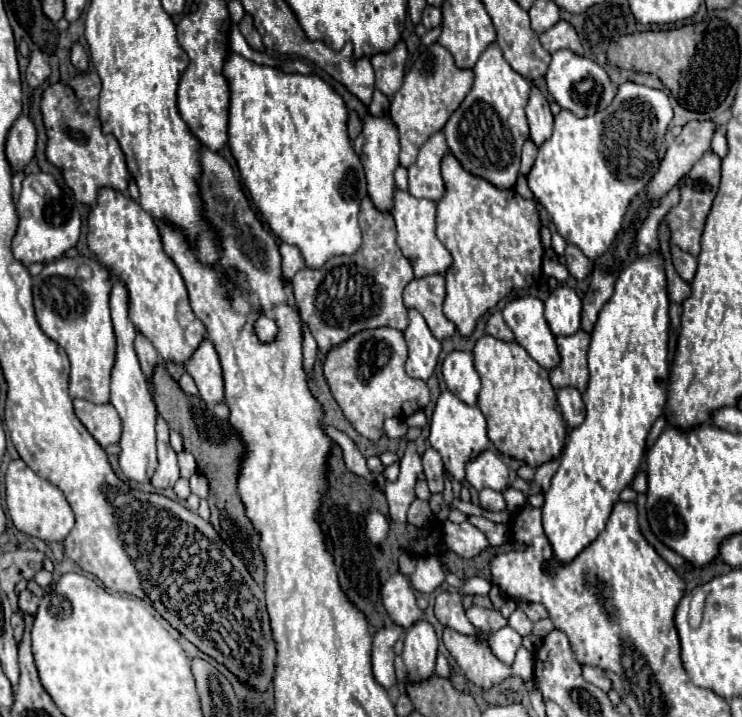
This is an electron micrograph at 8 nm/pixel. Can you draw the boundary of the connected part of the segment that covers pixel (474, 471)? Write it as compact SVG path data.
M484 451L466 467L466 481L476 489L494 489L504 493L508 489L508 467L494 451Z

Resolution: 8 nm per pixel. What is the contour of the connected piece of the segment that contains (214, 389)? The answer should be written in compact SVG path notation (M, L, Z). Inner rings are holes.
M208 339L202 341L192 359L186 363L186 371L194 377L200 397L208 407L224 403L224 381L220 359L214 345Z

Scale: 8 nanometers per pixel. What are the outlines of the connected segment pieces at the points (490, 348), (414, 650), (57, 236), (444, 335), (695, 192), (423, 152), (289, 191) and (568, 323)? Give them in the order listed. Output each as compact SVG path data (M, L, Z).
M490 335L480 337L476 341L476 347L472 353L474 353L474 367L482 379L478 407L488 421L488 437L494 443L494 447L502 455L524 461L532 469L536 469L552 459L558 459L566 445L566 425L564 425L560 407L556 403L554 387L550 385L550 379L548 379L548 371L544 367L540 367L518 343L506 343L496 337L490 337Z
M426 621L414 623L406 633L402 651L410 683L420 683L432 677L436 651L438 651L438 639L432 625Z
M30 173L22 183L22 193L16 203L20 225L12 241L12 253L24 265L50 263L60 259L80 237L80 213L72 197L60 189L50 173Z
M430 275L424 279L412 279L404 289L404 307L416 309L428 323L432 335L442 341L454 335L456 327L442 313L442 303L446 297L444 277Z
M708 151L690 169L690 173L680 181L680 193L682 193L680 203L676 207L672 207L670 213L664 217L670 231L672 231L672 243L676 243L682 251L686 251L694 257L698 257L698 253L700 253L700 237L704 231L708 211L710 211L712 201L718 191L718 183L720 183L720 159L712 151Z
M434 133L418 153L416 163L408 169L410 179L410 195L430 199L438 203L444 195L444 181L440 175L442 157L448 153L448 145L444 141L444 133Z
M236 53L228 55L226 65L224 65L224 75L230 83L228 147L232 151L232 157L234 157L236 165L238 165L238 173L244 181L244 187L248 189L250 201L260 213L263 221L268 224L271 232L282 242L288 243L288 245L296 245L300 249L306 269L320 269L332 257L356 253L360 249L360 243L362 243L360 227L358 227L358 211L360 211L360 201L366 197L366 177L364 177L364 169L360 165L360 159L354 153L352 143L348 139L348 131L346 131L348 111L346 111L346 105L344 105L342 97L326 81L322 81L318 75L298 75L298 73L288 75L288 73L282 73L274 67L254 65L248 59L244 59L242 55L236 55Z
M570 287L554 289L546 299L546 321L556 337L572 335L580 329L582 301Z

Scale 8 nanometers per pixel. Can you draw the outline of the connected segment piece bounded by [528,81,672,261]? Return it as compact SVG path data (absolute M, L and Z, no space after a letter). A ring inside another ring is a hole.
M626 81L620 85L612 105L594 117L578 119L568 111L560 111L554 121L552 137L538 149L536 163L528 173L528 187L536 199L548 211L556 231L566 239L566 243L576 245L588 259L598 259L608 251L618 231L622 229L624 215L632 199L642 193L656 173L664 153L666 153L666 127L672 121L670 99L664 91L650 89Z

